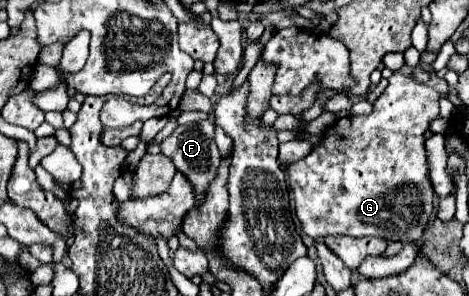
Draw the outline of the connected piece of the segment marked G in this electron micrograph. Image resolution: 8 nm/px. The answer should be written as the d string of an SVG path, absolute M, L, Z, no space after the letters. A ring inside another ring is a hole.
M398 71L388 81L390 85L376 99L370 115L348 115L338 119L324 131L322 141L312 145L312 151L304 159L286 167L294 191L296 215L304 233L316 241L328 235L374 235L386 241L412 243L422 237L434 213L434 185L426 157L426 127L440 115L440 93Z

